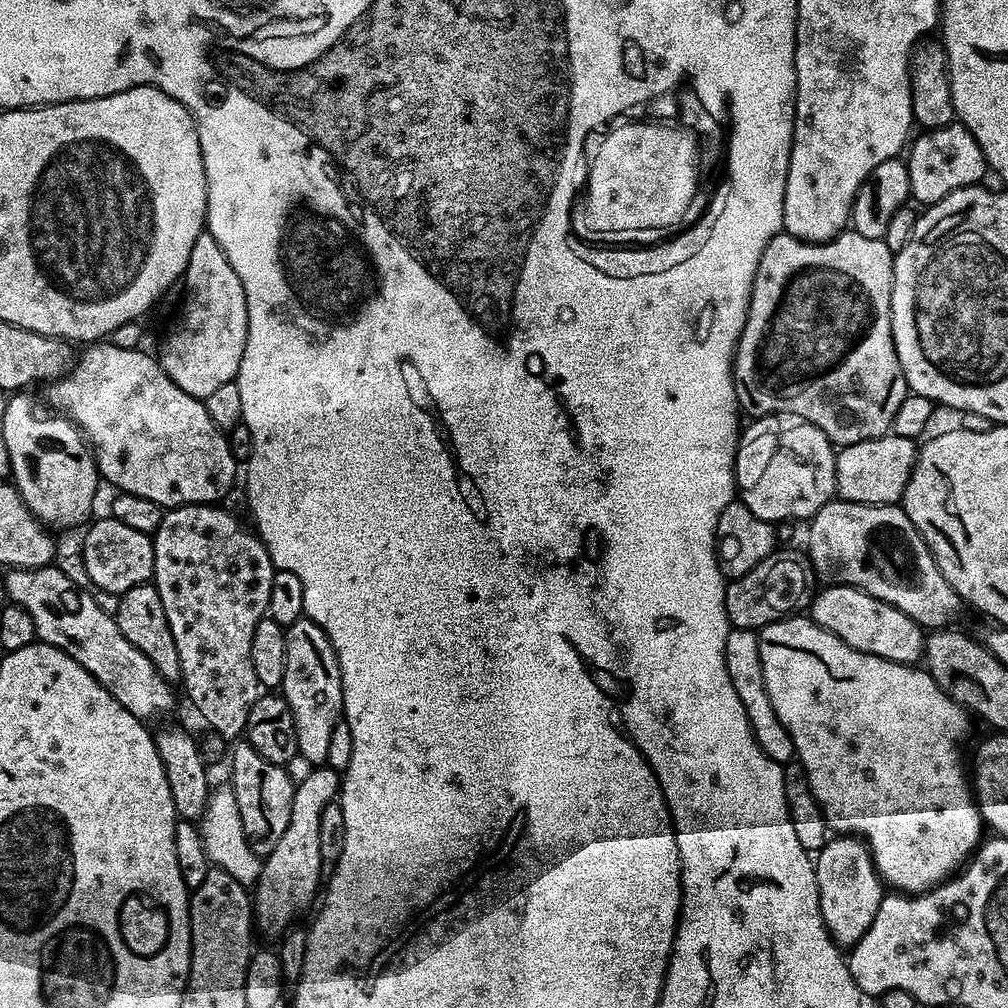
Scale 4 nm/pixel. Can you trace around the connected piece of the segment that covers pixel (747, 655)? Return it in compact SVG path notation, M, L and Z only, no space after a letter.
M732 628L724 647L726 670L730 674L730 682L734 690L738 690L738 702L742 702L742 710L746 710L746 718L758 746L770 759L783 766L793 763L796 747L786 726L782 726L778 714L774 714L770 694L766 694L766 682L762 678L762 658L758 650L759 641L759 635L751 628Z

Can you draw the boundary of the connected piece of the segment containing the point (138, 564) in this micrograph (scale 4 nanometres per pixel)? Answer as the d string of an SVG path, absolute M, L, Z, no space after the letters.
M105 518L94 524L87 529L89 532L84 536L82 548L86 571L92 579L92 588L123 594L134 586L149 583L154 570L152 536L146 532L133 530L126 526L126 522L118 522L111 518Z

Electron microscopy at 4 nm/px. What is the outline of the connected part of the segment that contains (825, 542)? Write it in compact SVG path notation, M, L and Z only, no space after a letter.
M833 498L828 501L826 506L822 506L822 510L818 510L818 514L812 517L807 528L808 556L812 559L812 564L816 567L817 574L824 579L824 582L828 584L848 584L852 588L861 588L866 594L870 594L874 598L878 598L882 602L886 602L890 606L902 610L902 614L909 616L914 623L920 625L925 630L947 629L951 625L948 624L951 620L959 618L960 608L962 609L960 595L950 586L950 582L946 582L946 578L942 578L942 570L938 570L936 559L932 557L932 551L928 549L926 542L920 537L920 531L910 522L910 518L905 514L903 507L896 504L859 504L858 502Z

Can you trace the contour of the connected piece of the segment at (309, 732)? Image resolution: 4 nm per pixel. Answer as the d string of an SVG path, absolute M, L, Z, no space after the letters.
M301 618L287 625L284 633L286 638L286 674L282 685L284 701L290 706L290 714L294 718L294 734L296 735L296 750L299 759L304 759L308 766L327 765L326 754L330 747L330 733L334 726L342 723L344 710L344 695L342 694L342 678L334 646L330 638L313 620Z

